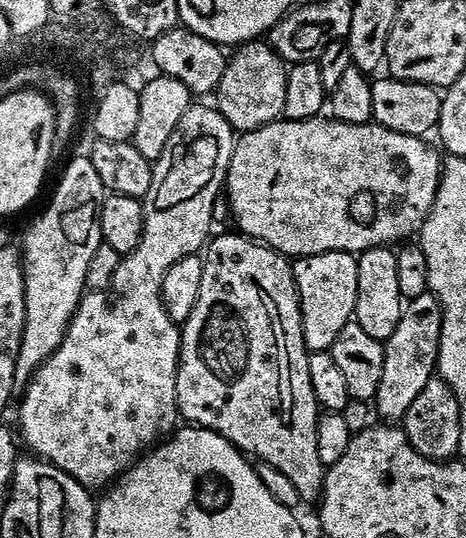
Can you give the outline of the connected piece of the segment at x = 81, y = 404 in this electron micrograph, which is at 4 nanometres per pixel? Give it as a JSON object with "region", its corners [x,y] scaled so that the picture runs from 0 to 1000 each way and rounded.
{"region":[[[414,193],[412,201],[399,206],[399,214],[391,214],[391,229],[382,229],[373,251],[365,251],[365,266],[356,266],[356,281],[348,281],[348,288],[330,301],[322,355],[305,374],[309,383],[309,442],[296,452],[288,468],[273,472],[260,483],[253,504],[245,504],[240,513],[238,532],[221,541],[191,543],[174,559],[167,578],[155,589],[133,645],[124,645],[116,662],[69,699],[67,708],[49,725],[49,730],[54,730],[52,747],[43,753],[43,805],[52,810],[54,823],[69,833],[62,836],[88,857],[105,857],[109,864],[124,866],[131,875],[155,885],[165,898],[197,913],[208,913],[206,909],[219,907],[221,901],[225,905],[238,903],[251,888],[273,879],[294,857],[303,855],[328,829],[350,822],[380,796],[378,699],[386,680],[386,621],[391,612],[388,606],[371,600],[352,569],[352,513],[356,504],[365,504],[365,496],[373,496],[373,489],[382,489],[395,478],[423,476],[448,454],[451,435],[457,431],[457,428],[453,429],[455,394],[464,388],[464,372],[470,366],[474,372],[476,361],[483,357],[489,312],[502,296],[502,281],[511,260],[506,242],[472,212],[470,201],[448,195]]]}

